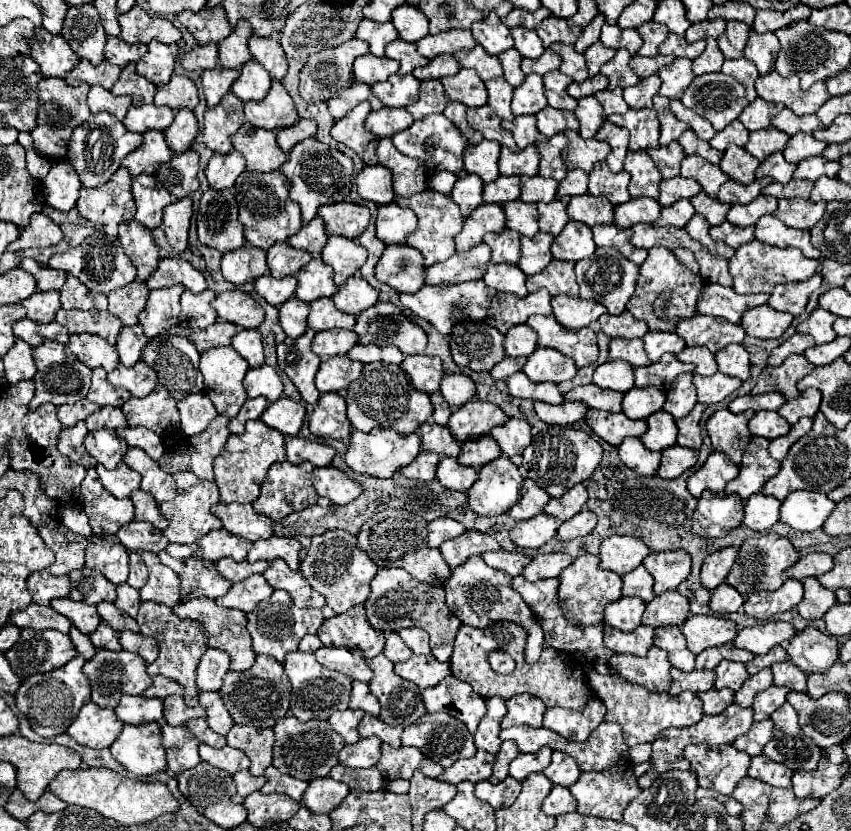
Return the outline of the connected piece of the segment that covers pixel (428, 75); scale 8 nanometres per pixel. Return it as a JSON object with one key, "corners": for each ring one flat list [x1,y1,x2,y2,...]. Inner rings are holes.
{"corners":[[438,55,426,67,414,69,412,75,418,81,424,81,424,79,442,79,446,75,456,75,458,71,460,71,460,65,452,55]]}

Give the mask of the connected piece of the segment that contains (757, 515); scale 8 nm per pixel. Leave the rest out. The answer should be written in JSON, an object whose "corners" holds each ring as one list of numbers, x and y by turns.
{"corners":[[756,493,754,497,750,497,744,505,744,511,744,525,752,531,768,531,780,521,780,501,764,493]]}

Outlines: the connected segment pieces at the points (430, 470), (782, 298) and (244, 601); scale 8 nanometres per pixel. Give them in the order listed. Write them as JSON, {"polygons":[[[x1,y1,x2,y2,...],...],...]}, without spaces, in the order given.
{"polygons":[[[420,451,420,455,402,469,402,475,404,477,410,477,410,479,422,479,422,481,430,481,436,477,436,467,438,467,438,461,440,457,434,455,434,453,426,453,426,451]],[[816,273,814,277,810,277,810,281,804,281,804,283,776,285,774,293,768,299,768,305,776,311,786,311,796,317,804,313,810,293,814,293,820,287,820,283,822,283,822,277,820,273]],[[252,575,244,581,238,581,230,587,230,591,220,597,216,603,222,607,234,607,244,613,250,613,258,607,260,601,268,599,274,593,274,589,268,585,268,581,262,575]]]}

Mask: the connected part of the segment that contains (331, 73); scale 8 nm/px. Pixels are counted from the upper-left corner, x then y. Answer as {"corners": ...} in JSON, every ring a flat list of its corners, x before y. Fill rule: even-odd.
{"corners":[[352,37,346,43,340,43,338,47,322,49,318,53,308,55,308,59,300,71,300,85,298,85,300,97,304,101,330,101,330,99,338,97,354,81,354,75,352,75,354,59,360,55,366,55,366,53,368,53,368,45,364,41]]}

